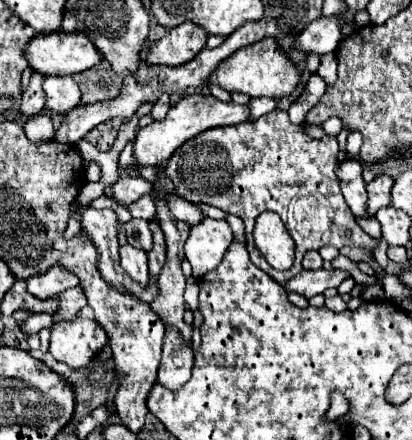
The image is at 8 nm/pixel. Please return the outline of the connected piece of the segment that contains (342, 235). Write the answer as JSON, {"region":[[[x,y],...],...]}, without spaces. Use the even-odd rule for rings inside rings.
{"region":[[[274,110],[254,122],[244,122],[238,126],[222,126],[222,128],[210,128],[206,132],[200,132],[198,136],[184,142],[168,160],[164,166],[164,174],[172,180],[176,186],[176,196],[184,198],[192,204],[208,204],[224,210],[226,214],[234,214],[242,218],[246,224],[246,248],[250,252],[250,260],[264,270],[272,280],[278,284],[286,284],[296,274],[302,272],[302,256],[308,250],[320,250],[322,246],[368,246],[374,248],[376,240],[372,240],[368,234],[362,232],[362,228],[356,224],[352,212],[348,212],[348,206],[344,204],[344,196],[340,196],[340,184],[336,180],[336,168],[338,168],[338,142],[336,138],[324,136],[322,140],[314,140],[308,134],[302,132],[296,124],[290,122],[288,112]],[[262,212],[276,212],[286,228],[290,230],[290,236],[296,242],[296,260],[290,270],[286,272],[274,272],[270,264],[264,260],[264,256],[258,252],[252,240],[252,224]]]}

